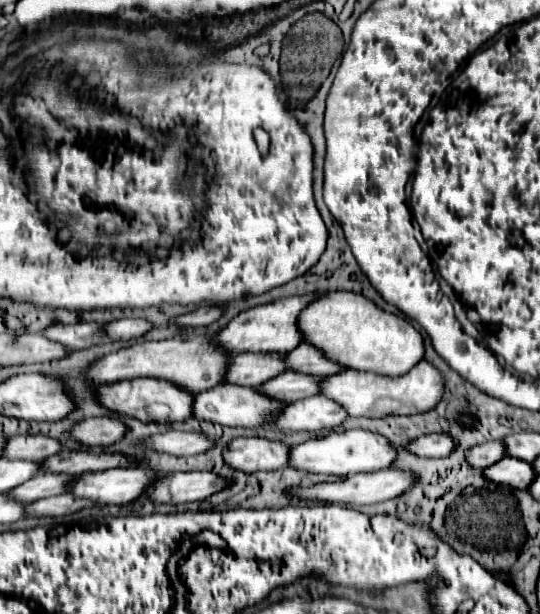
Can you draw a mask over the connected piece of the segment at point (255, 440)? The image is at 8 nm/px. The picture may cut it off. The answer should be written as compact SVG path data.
M241 437L223 449L223 461L239 471L271 471L287 465L289 447L261 437Z

